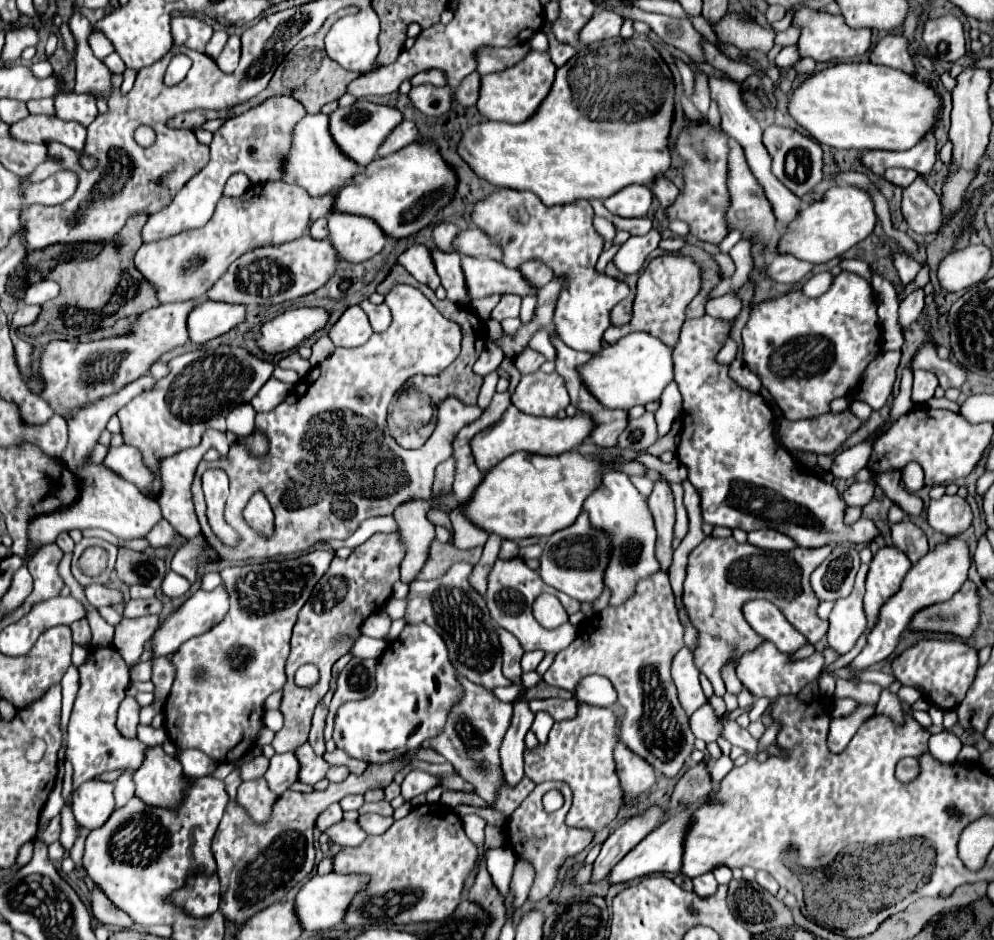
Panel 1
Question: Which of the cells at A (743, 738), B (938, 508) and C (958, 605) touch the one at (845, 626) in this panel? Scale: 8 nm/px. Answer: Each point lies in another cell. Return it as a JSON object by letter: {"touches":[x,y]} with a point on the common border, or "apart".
{"A":"apart","B":"apart","C":"apart"}

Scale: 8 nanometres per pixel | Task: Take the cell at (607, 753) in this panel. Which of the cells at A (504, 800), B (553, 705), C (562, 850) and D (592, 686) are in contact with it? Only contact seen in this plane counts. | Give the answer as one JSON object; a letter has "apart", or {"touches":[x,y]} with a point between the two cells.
{"A":{"touches":[531,780]},"B":{"touches":[570,717]},"C":{"touches":[570,805]},"D":{"touches":[595,705]}}

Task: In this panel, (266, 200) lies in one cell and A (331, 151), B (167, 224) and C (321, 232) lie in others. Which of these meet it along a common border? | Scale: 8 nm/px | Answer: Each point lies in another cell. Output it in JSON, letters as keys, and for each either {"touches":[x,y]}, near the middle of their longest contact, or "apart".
{"A":{"touches":[307,191]},"B":{"touches":[187,229]},"C":{"touches":[314,221]}}

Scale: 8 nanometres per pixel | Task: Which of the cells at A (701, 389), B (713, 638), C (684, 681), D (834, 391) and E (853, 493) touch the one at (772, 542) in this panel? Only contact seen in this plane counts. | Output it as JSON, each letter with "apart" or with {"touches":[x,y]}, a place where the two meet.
{"A":{"touches":[777,531]},"B":{"touches":[768,549]},"C":"apart","D":"apart","E":"apart"}

